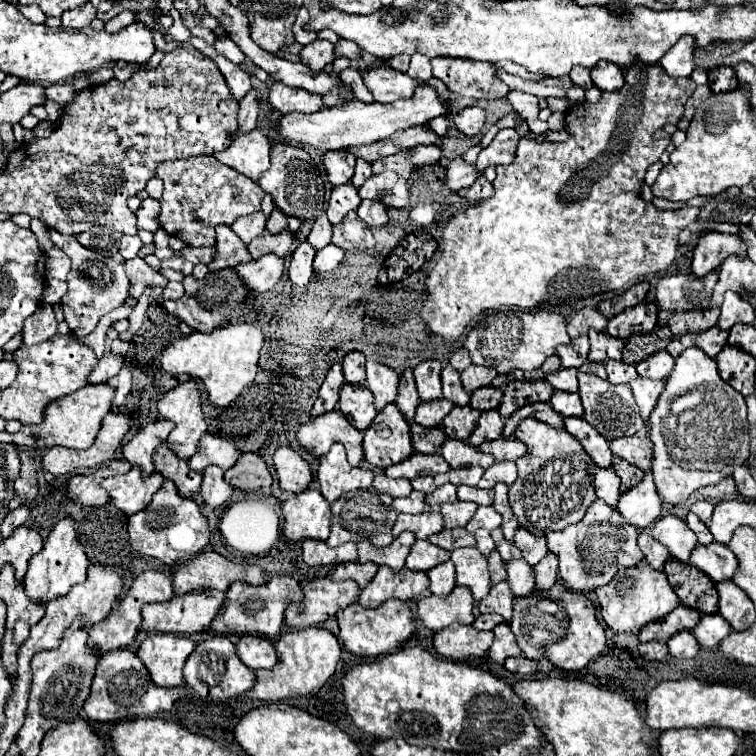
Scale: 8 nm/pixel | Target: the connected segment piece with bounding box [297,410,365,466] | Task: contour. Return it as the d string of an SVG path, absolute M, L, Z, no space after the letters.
M341 410L325 412L311 420L309 424L303 424L297 432L297 440L303 448L307 448L313 456L323 456L329 452L329 446L333 442L341 442L347 448L347 458L351 466L359 466L359 462L365 458L363 454L363 432L357 430Z

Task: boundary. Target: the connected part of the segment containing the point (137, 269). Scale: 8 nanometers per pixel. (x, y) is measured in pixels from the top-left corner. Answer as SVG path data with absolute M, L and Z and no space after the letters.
M131 258L125 262L125 272L131 282L129 286L129 296L131 298L141 298L147 286L167 286L169 280L165 280L157 270L153 270L143 258Z

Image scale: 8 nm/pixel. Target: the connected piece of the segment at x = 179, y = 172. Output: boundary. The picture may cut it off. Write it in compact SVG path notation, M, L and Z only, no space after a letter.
M213 156L167 160L157 166L157 176L165 182L159 214L161 228L189 246L213 246L215 226L221 222L233 224L237 216L257 212L265 194L257 182L241 176L241 172L233 172L233 168L217 164Z

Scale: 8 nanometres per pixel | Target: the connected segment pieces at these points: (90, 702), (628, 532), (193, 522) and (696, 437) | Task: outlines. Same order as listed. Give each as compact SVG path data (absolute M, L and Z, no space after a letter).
M113 650L105 652L97 664L95 678L91 684L91 694L83 704L85 714L91 720L99 722L119 722L119 720L135 720L135 718L153 718L159 712L169 712L173 704L189 694L189 686L161 688L153 684L149 670L141 662L141 658L129 650Z
M595 500L581 522L571 524L559 532L547 534L547 546L559 558L559 576L561 580L579 592L595 590L605 586L621 566L637 564L643 558L643 552L637 546L639 530L633 528L625 518L603 500Z
M171 480L163 482L163 486L155 492L153 500L147 504L145 510L129 516L127 532L133 550L159 558L169 566L189 562L209 544L211 538L207 518L201 514L197 502L193 498L179 496L177 486Z
M689 348L677 358L649 424L649 438L655 446L651 472L657 492L667 504L687 502L697 488L731 476L735 466L749 458L745 398L719 376L717 362L699 348Z

